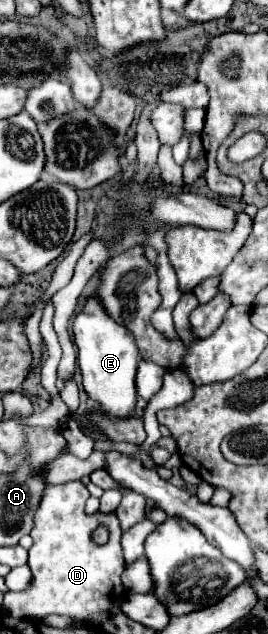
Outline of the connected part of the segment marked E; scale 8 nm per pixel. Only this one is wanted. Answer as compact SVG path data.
M96 291L86 295L82 309L74 315L72 331L78 347L78 365L88 395L100 403L108 415L130 417L136 407L136 367L140 363L134 335L106 313Z

